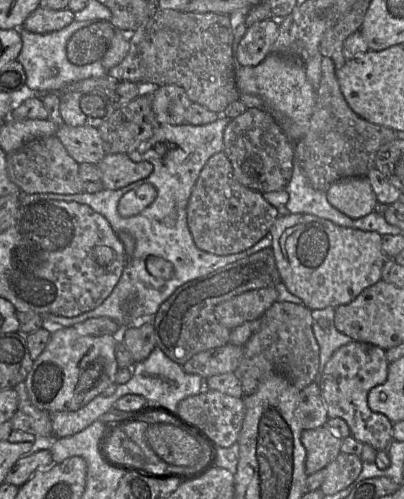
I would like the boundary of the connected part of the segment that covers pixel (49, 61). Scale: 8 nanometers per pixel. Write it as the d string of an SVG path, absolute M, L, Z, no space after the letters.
M91 20L74 21L69 27L62 30L37 34L24 28L19 29L22 39L22 49L17 61L23 65L26 73L26 85L36 92L35 94L46 94L49 92L60 92L68 85L89 78L101 78L108 76L108 70L101 60L86 65L76 65L70 62L66 56L66 44L71 35L78 29L88 26Z

